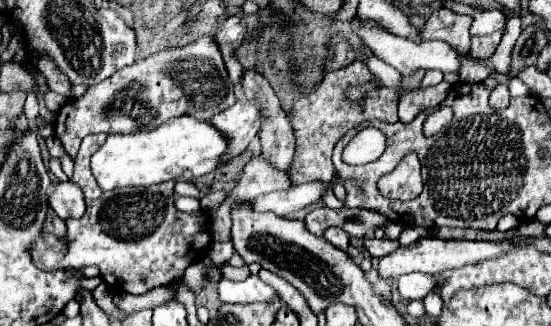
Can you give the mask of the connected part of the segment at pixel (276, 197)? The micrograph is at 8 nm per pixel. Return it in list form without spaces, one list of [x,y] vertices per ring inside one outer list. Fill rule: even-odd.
[[[312,182],[312,184],[300,184],[292,186],[282,192],[270,192],[264,196],[258,196],[250,202],[252,210],[256,212],[274,212],[276,216],[286,216],[290,212],[296,212],[300,208],[312,206],[322,200],[322,192],[326,188],[332,188],[332,182]]]

